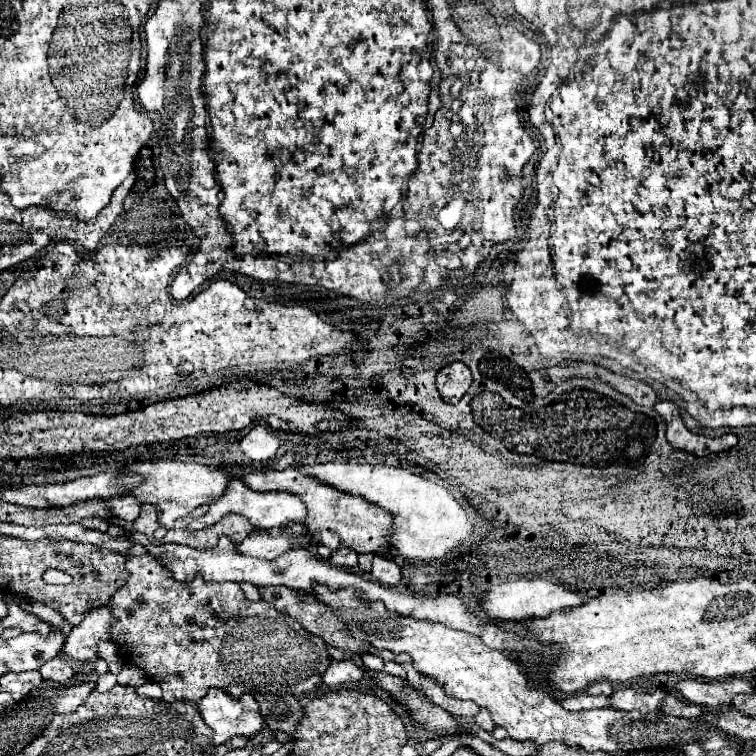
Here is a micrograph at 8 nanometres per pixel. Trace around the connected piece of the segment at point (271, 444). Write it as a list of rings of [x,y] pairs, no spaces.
[[[264,425],[252,427],[252,431],[240,441],[240,449],[252,463],[270,461],[280,447],[280,439],[268,431]]]

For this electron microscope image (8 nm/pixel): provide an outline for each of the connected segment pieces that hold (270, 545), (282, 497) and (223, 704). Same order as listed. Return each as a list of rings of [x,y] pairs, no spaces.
[[[256,533],[250,535],[248,539],[244,539],[238,545],[238,551],[242,555],[250,555],[250,557],[258,557],[258,559],[278,559],[282,553],[286,553],[290,549],[290,537],[280,533],[280,535],[270,535],[270,533]]]
[[[232,477],[224,495],[216,501],[212,501],[208,505],[208,511],[196,519],[196,529],[204,529],[208,525],[214,525],[218,523],[224,515],[242,515],[246,517],[255,528],[269,530],[273,527],[284,527],[288,523],[304,523],[304,517],[306,517],[306,511],[304,511],[304,505],[300,501],[300,497],[296,495],[290,495],[290,493],[282,493],[282,491],[274,491],[274,493],[258,493],[258,491],[252,491],[242,479],[238,477]]]
[[[210,687],[208,693],[196,703],[200,717],[212,729],[212,743],[222,745],[234,735],[252,737],[262,729],[262,715],[252,695],[232,697],[224,689]]]

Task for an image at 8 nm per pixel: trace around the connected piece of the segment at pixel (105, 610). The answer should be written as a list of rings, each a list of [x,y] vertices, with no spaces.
[[[108,605],[88,613],[84,623],[76,625],[64,643],[64,657],[68,659],[96,659],[98,643],[112,639],[112,611]]]

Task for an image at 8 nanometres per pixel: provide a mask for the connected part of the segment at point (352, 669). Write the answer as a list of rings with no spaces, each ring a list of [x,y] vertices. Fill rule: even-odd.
[[[332,661],[328,671],[322,675],[322,683],[328,687],[358,681],[364,675],[362,669],[354,665],[354,661]]]

